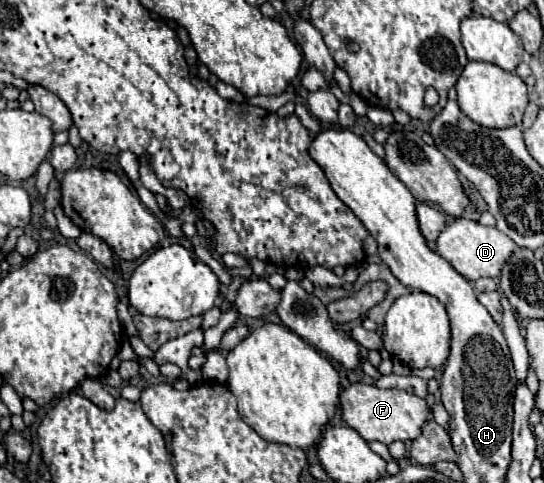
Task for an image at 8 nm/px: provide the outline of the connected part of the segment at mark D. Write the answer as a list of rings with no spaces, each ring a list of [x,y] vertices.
[[[465,217],[447,223],[437,237],[437,253],[451,263],[451,267],[469,281],[477,281],[479,277],[499,277],[503,265],[509,261],[515,243],[505,235],[499,233],[495,227],[485,227],[479,221],[471,221]]]

